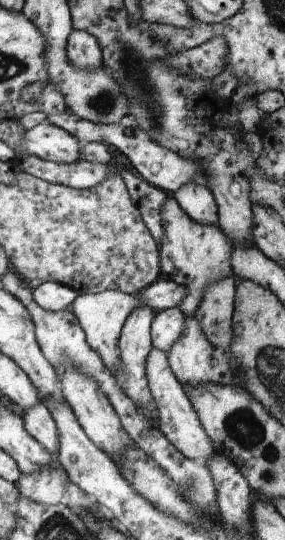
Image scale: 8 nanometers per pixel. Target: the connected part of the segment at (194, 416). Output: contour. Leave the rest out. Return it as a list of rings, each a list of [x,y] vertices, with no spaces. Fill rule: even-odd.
[[[152,349],[147,358],[146,368],[151,393],[155,402],[159,404],[157,410],[160,420],[159,429],[167,435],[172,446],[175,446],[176,450],[179,450],[186,458],[196,460],[197,457],[204,457],[208,460],[217,451],[216,446],[204,430],[199,415],[183,389],[184,386],[172,372],[167,353],[160,349]]]

